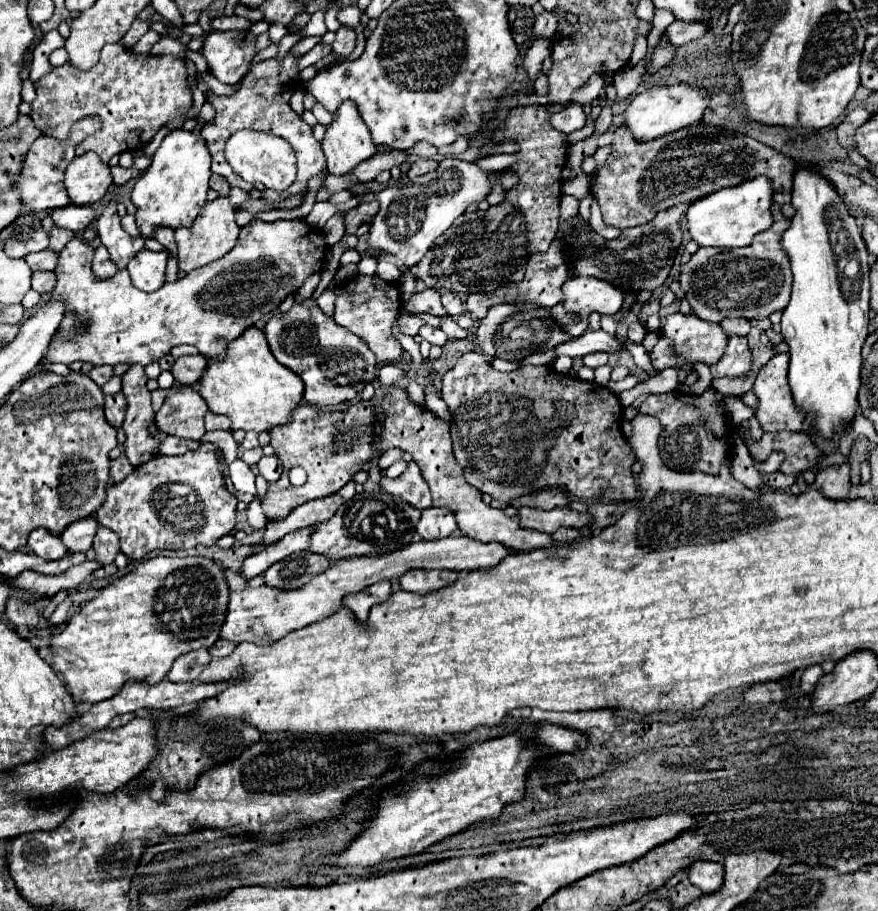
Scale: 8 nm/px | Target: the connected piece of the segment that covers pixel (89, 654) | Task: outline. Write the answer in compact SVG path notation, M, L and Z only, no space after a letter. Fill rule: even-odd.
M162 555L144 559L134 571L114 579L98 589L94 599L82 603L80 611L66 621L62 633L50 635L52 669L64 679L66 689L72 689L76 703L98 703L100 699L110 699L130 679L160 683L176 657L200 647L212 647L220 635L226 605L228 585L222 577L222 567L212 559Z

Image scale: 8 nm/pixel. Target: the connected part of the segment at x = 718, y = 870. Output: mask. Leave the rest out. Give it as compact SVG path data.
M704 861L704 863L692 863L688 869L688 877L692 885L696 885L702 893L716 893L722 887L724 879L724 867L720 863Z

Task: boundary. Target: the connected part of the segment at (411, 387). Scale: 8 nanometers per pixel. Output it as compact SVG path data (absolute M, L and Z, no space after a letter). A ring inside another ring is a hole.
M409 378L409 384L407 386L407 393L408 393L409 399L413 403L421 407L425 406L425 394L422 387L419 386L415 380L411 381L410 378Z

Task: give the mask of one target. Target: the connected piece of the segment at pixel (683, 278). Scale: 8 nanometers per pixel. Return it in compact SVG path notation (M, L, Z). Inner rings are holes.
M772 205L772 227L758 233L748 247L720 249L700 247L680 271L680 287L692 307L692 313L704 321L720 323L726 317L766 319L774 311L782 311L790 299L792 273L788 257L780 251L780 235L788 227L788 219L782 217L780 205Z

